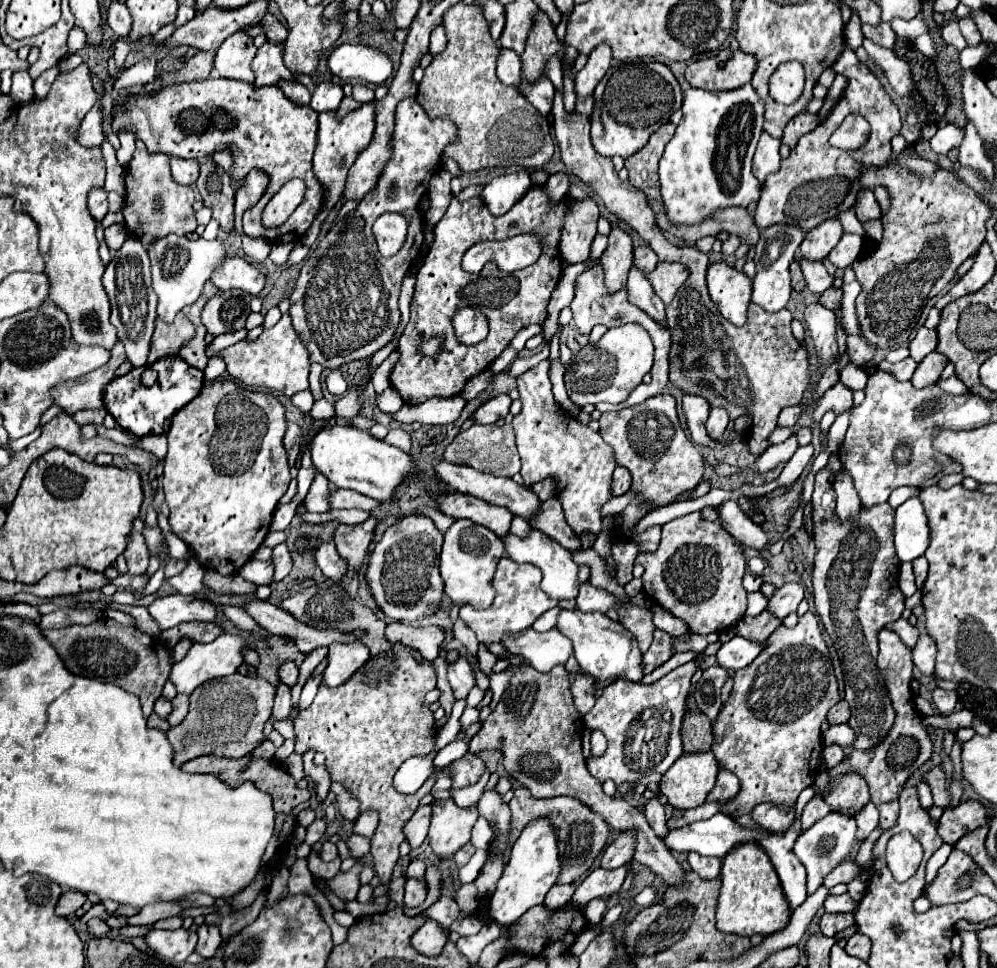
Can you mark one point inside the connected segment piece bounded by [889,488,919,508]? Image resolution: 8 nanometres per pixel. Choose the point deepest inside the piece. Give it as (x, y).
(901, 494)

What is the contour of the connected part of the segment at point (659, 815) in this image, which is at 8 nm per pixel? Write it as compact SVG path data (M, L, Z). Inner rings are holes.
M649 784L647 788L653 790L655 796L645 806L645 818L649 820L649 824L657 832L657 836L663 838L665 836L665 830L667 830L667 816L665 816L665 808L661 804L661 790L659 790L657 784Z

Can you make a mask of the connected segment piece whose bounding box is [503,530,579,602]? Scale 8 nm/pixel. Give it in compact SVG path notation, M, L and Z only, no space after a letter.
M533 530L527 538L517 538L513 534L507 534L503 538L503 542L507 544L507 552L509 552L511 560L515 560L515 562L521 562L521 560L531 562L543 572L543 580L541 580L541 590L543 592L547 592L551 598L555 598L559 602L577 598L577 594L579 594L579 566L575 564L569 550L565 550L561 544L553 542L541 530Z

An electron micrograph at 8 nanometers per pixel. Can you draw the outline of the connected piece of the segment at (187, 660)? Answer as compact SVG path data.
M221 634L217 640L213 640L211 644L193 644L191 650L187 652L187 656L173 664L173 670L171 670L171 682L175 684L177 692L183 692L183 694L191 694L199 684L211 680L211 678L221 678L221 676L229 676L229 674L235 674L243 664L243 650L249 648L249 642L241 636L241 634Z

